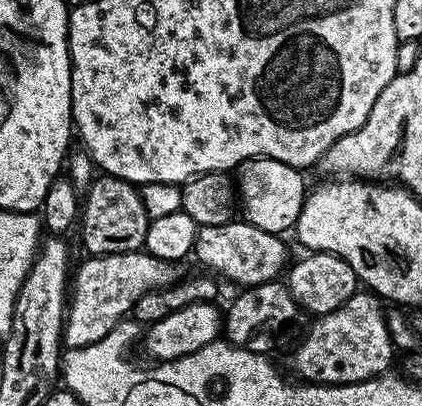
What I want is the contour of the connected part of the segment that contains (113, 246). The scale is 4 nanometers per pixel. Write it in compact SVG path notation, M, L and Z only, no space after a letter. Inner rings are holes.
M103 174L95 178L84 192L84 202L80 207L80 227L85 254L115 255L139 250L140 233L150 224L150 216L144 209L139 188L133 183L118 179L115 175ZM102 178L102 179L101 179Z

